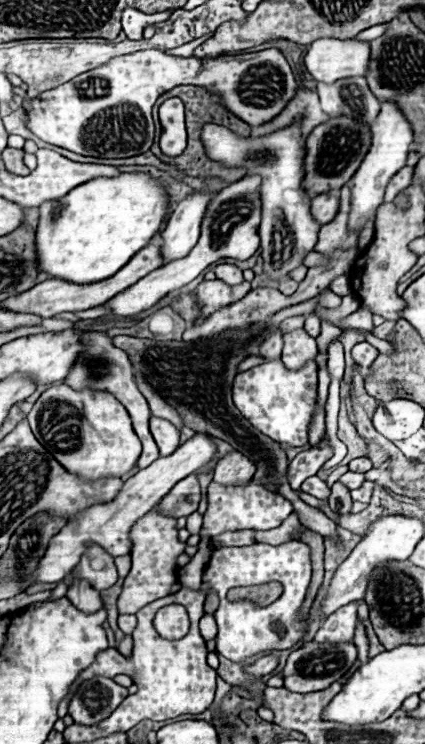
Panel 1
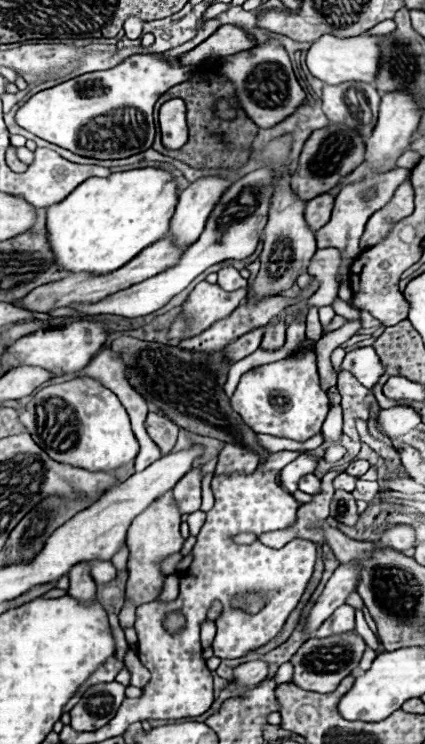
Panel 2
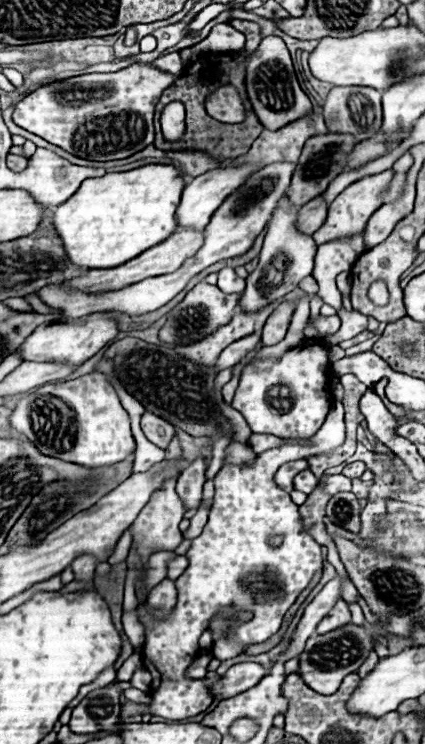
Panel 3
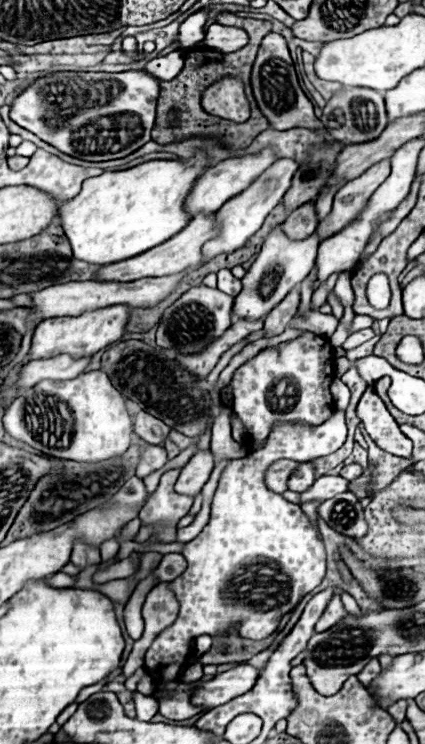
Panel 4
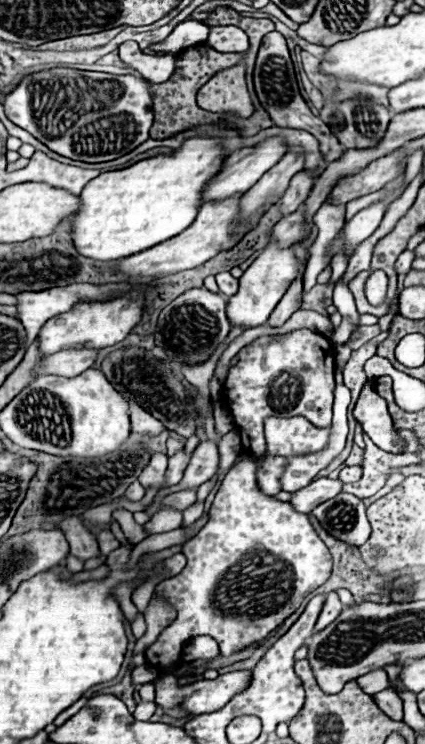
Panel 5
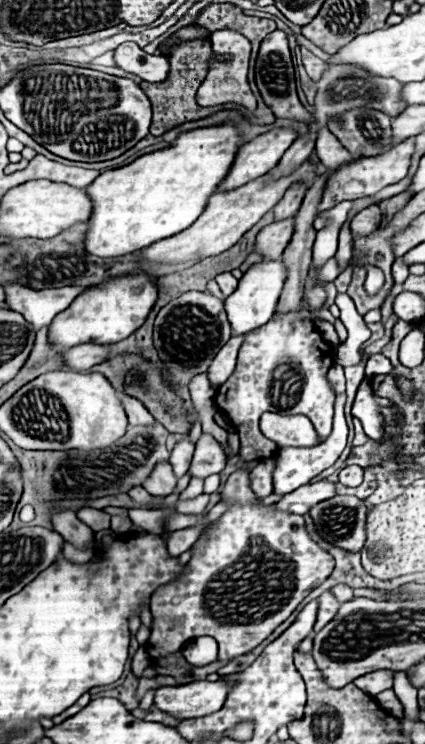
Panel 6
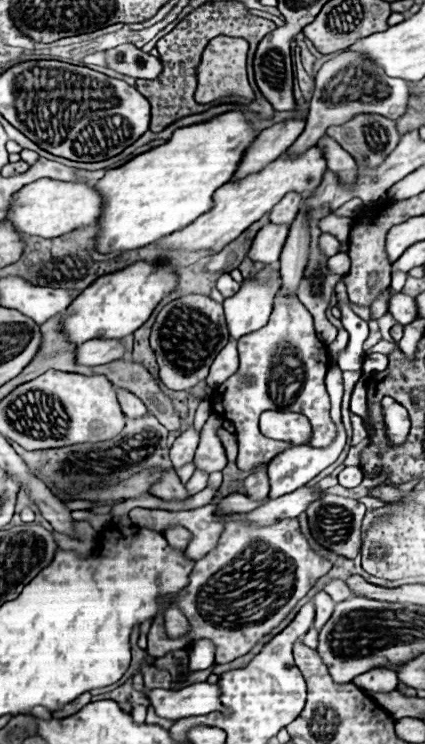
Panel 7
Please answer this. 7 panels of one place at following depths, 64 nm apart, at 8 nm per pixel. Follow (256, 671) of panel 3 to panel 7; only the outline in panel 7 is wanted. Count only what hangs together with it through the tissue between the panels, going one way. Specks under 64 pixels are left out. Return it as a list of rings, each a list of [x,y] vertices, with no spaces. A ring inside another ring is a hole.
[[[196,682],[180,690],[150,690],[148,692],[152,706],[158,716],[168,720],[180,720],[190,716],[204,716],[214,710],[229,714],[228,708],[222,708],[220,704],[220,688],[218,684],[208,682]]]

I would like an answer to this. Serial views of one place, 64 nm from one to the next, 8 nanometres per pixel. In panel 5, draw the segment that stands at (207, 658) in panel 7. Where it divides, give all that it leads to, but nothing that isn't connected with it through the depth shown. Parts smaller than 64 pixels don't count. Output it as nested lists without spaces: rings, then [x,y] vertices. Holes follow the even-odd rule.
[[[196,636],[184,652],[184,660],[200,660],[200,658],[214,658],[218,654],[218,644],[210,636]]]

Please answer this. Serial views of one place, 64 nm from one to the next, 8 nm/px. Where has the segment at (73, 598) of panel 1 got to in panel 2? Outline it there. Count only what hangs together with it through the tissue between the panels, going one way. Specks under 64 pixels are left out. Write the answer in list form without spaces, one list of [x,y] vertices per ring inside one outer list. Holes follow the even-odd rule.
[[[80,562],[76,564],[70,574],[70,588],[68,588],[68,596],[72,596],[74,600],[78,600],[80,604],[92,604],[96,602],[96,584],[88,574],[88,564]]]

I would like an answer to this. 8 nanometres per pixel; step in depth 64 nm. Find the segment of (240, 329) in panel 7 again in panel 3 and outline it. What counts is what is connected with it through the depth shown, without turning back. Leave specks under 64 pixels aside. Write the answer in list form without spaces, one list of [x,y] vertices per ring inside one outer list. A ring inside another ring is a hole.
[[[284,194],[278,200],[276,210],[272,212],[272,220],[268,222],[258,268],[246,278],[246,290],[242,292],[242,298],[238,302],[238,306],[242,310],[256,312],[276,300],[282,300],[290,290],[294,290],[298,286],[298,282],[304,276],[310,276],[310,272],[314,268],[316,244],[314,244],[312,236],[304,236],[296,228],[296,218],[298,218],[298,208],[294,204],[290,204],[288,196]]]

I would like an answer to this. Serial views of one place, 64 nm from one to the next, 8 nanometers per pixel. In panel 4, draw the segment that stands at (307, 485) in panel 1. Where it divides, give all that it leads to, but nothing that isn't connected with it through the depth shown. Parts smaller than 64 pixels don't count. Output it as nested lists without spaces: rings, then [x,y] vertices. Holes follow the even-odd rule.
[[[302,462],[296,472],[290,476],[288,480],[288,490],[294,490],[294,492],[304,492],[308,490],[312,484],[314,484],[314,466],[312,462]]]

